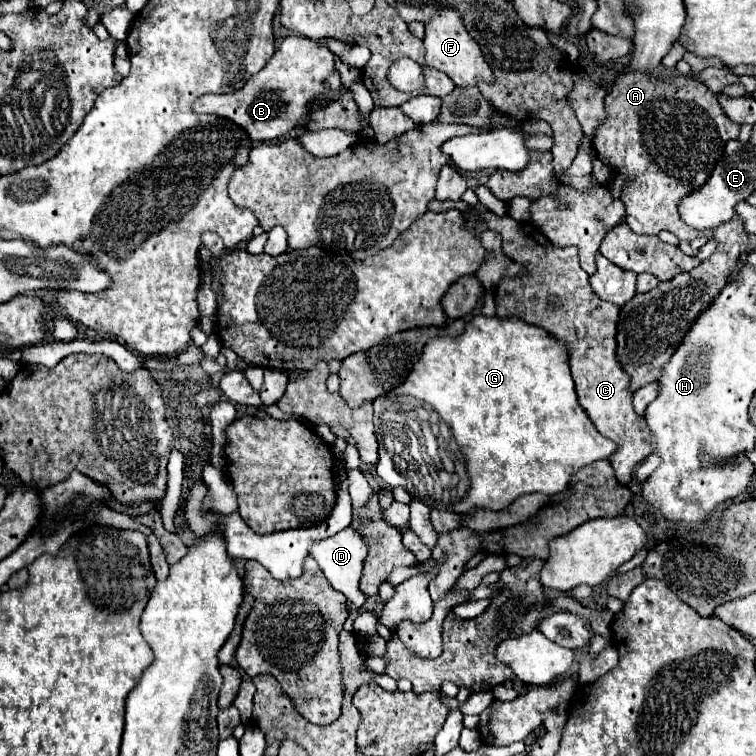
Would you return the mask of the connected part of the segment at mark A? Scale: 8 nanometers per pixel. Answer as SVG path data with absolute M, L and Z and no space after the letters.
M628 72L614 82L604 100L604 108L606 120L596 128L592 146L598 158L612 170L612 174L620 174L626 178L620 194L620 200L626 206L626 224L636 234L660 234L662 230L668 230L680 240L694 240L696 236L700 236L700 230L682 222L678 202L706 184L716 162L722 158L726 142L738 140L740 132L740 126L726 118L718 102L718 94L710 92L692 76L650 78L642 72Z

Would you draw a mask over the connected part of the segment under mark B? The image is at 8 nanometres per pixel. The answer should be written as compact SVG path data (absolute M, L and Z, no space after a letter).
M300 34L286 36L276 54L268 60L268 64L258 74L254 74L240 90L230 94L204 94L194 102L194 112L226 116L238 126L244 126L254 142L268 142L288 136L304 122L314 102L330 102L342 90L340 72L334 66L336 56L328 48L330 40L332 38L312 40Z

